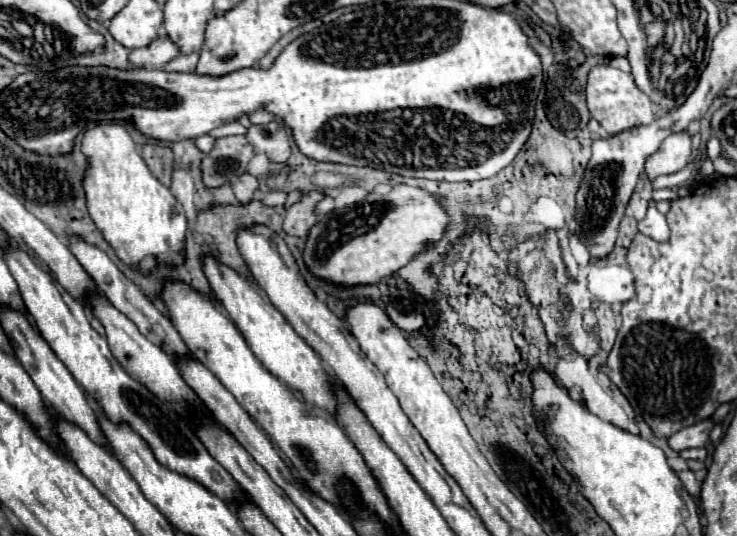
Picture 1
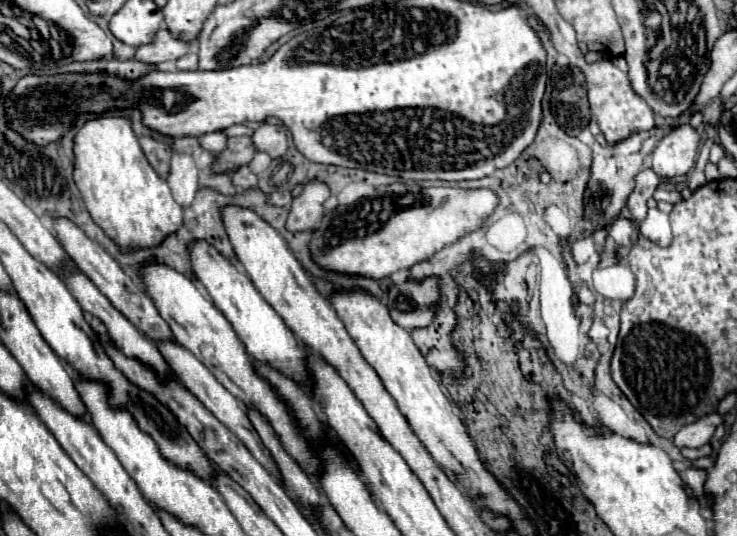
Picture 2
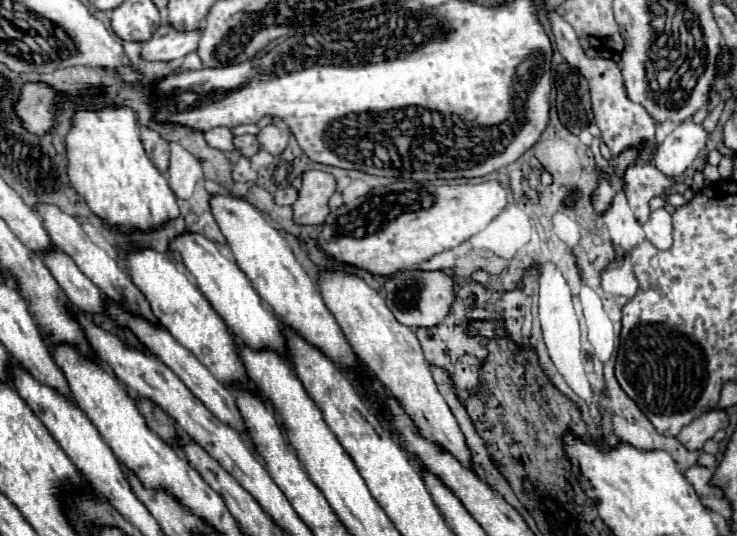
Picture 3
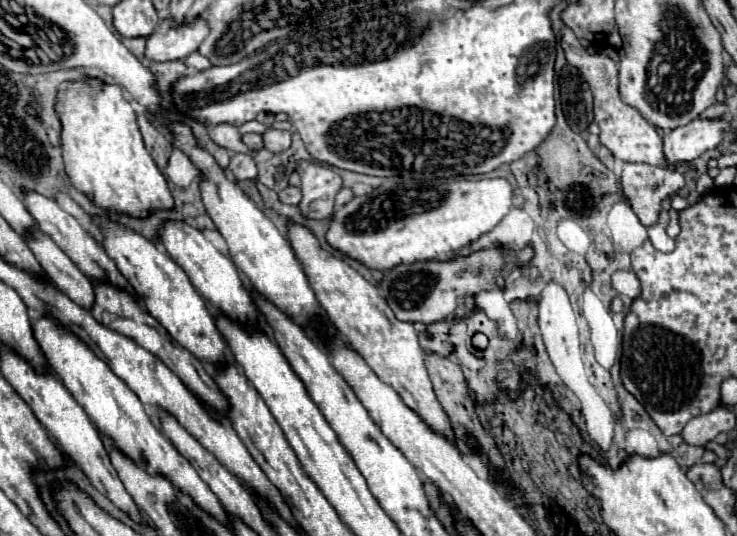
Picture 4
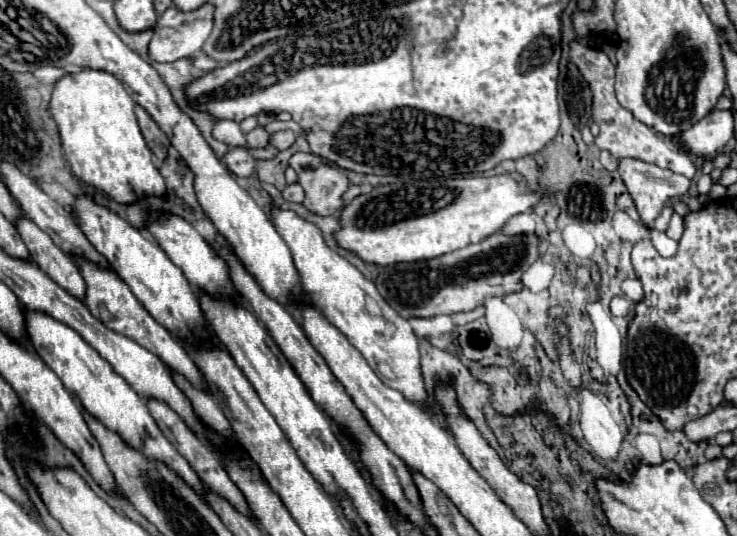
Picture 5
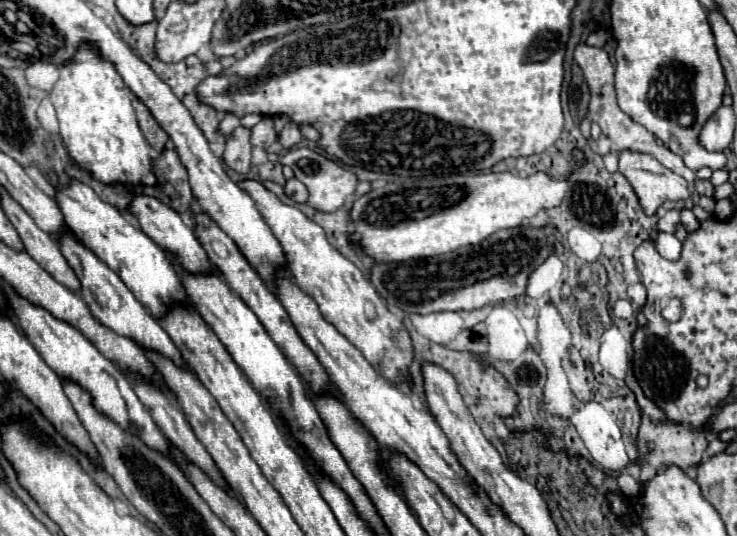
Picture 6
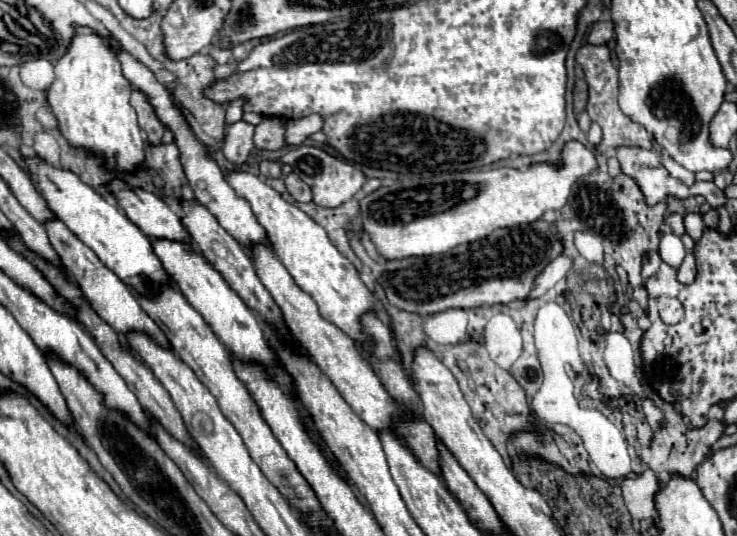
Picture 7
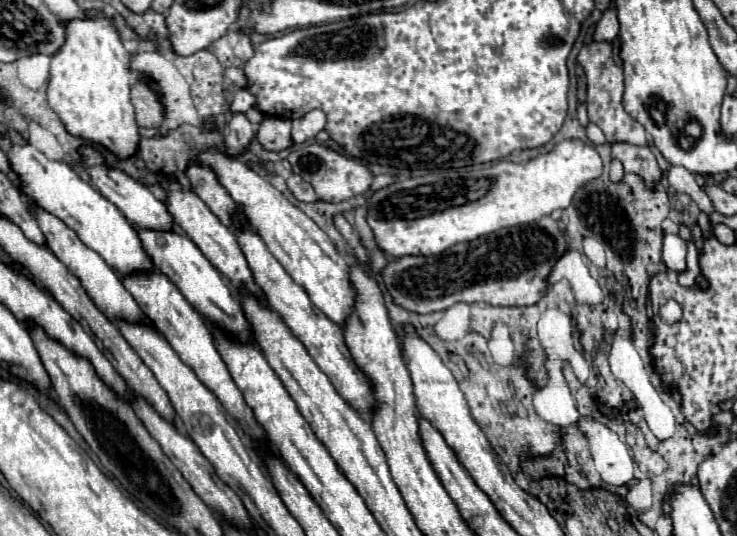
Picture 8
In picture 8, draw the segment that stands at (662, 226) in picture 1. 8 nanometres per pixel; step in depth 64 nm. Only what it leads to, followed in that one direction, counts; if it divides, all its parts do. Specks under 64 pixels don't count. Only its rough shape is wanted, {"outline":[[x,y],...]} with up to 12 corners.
{"outline":[[666,234],[662,260],[668,270],[686,270],[686,240]]}

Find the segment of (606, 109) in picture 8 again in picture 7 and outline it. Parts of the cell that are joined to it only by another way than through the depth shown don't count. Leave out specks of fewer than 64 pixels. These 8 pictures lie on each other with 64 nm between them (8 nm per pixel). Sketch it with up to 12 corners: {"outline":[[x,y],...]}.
{"outline":[[586,44],[576,62],[588,82],[600,152],[652,148],[644,126],[618,106],[618,70],[608,46]]}

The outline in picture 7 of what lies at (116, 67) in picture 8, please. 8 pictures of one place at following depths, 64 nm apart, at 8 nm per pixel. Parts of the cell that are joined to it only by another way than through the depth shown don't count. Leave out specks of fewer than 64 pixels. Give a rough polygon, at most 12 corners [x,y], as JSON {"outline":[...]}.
{"outline":[[76,26],[48,104],[112,170],[144,160],[118,50]]}

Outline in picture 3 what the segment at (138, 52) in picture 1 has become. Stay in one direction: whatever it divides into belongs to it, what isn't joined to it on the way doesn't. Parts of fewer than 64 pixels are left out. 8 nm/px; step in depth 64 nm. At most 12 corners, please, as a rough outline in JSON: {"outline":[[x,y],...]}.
{"outline":[[162,24],[144,42],[144,60],[180,60],[198,48],[202,30]]}

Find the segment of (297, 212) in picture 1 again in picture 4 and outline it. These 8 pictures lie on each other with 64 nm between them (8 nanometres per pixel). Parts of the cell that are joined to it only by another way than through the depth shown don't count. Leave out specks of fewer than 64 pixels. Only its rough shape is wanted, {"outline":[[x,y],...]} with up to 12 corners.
{"outline":[[298,160],[300,210],[330,218],[342,176],[330,166]]}

